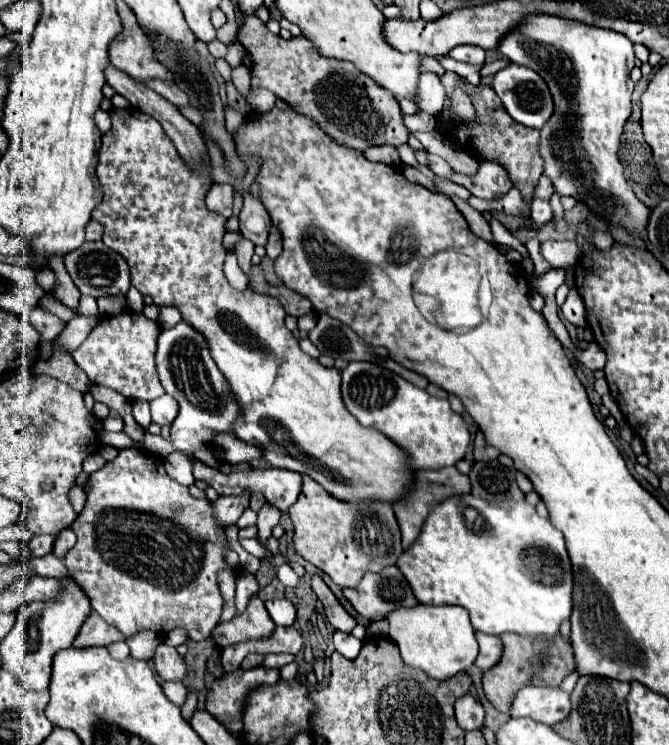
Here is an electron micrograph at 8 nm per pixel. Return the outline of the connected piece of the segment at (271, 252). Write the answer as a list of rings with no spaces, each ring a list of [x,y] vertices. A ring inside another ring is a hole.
[[[271,226],[270,228],[265,249],[266,255],[273,260],[275,260],[282,252],[282,237],[274,226]]]

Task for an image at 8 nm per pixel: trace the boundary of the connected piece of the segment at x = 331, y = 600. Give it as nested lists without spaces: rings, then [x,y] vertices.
[[[315,575],[311,585],[313,585],[313,591],[317,593],[319,601],[325,605],[325,617],[333,625],[333,629],[351,633],[353,627],[357,625],[357,621],[343,609],[343,605],[337,601],[337,597],[331,593],[331,589],[325,585],[325,581],[319,575]]]

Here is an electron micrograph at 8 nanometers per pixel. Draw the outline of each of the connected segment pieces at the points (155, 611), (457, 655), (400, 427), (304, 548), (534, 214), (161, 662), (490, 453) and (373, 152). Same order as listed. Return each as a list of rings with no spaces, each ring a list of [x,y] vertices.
[[[121,449],[117,459],[109,461],[103,469],[91,473],[87,485],[85,485],[85,491],[87,491],[87,501],[85,501],[85,507],[81,511],[81,515],[73,521],[71,529],[75,531],[77,535],[77,543],[75,547],[65,555],[65,565],[73,577],[73,581],[85,591],[85,595],[89,597],[91,601],[91,607],[113,627],[117,627],[125,637],[133,637],[141,631],[155,631],[159,635],[165,635],[169,633],[171,629],[175,627],[185,627],[189,633],[191,633],[191,639],[193,641],[203,641],[203,639],[209,639],[213,627],[219,623],[219,615],[223,611],[223,605],[225,605],[225,597],[219,589],[219,571],[223,569],[233,569],[227,561],[225,561],[225,551],[229,549],[229,541],[227,541],[227,535],[225,535],[225,527],[217,523],[215,515],[213,515],[213,503],[209,499],[193,499],[193,495],[189,493],[189,487],[183,487],[179,485],[177,481],[173,481],[167,471],[163,469],[163,459],[159,455],[147,455],[147,453],[141,453],[137,449]]]
[[[415,605],[403,607],[387,615],[391,625],[389,639],[399,647],[403,661],[409,667],[425,671],[431,679],[449,679],[461,671],[467,671],[479,653],[475,629],[469,623],[469,615],[463,607],[457,605]]]
[[[369,361],[349,363],[343,375],[343,403],[351,415],[365,427],[375,427],[393,439],[411,457],[417,469],[443,469],[453,467],[467,453],[471,435],[467,423],[455,413],[447,399],[429,395],[425,389],[415,387],[397,373]]]
[[[303,477],[301,497],[289,507],[295,525],[297,553],[325,571],[341,589],[357,587],[365,573],[379,573],[395,565],[401,549],[401,533],[395,513],[385,503],[345,503],[333,499],[319,483]]]
[[[535,199],[533,203],[533,209],[531,209],[531,223],[533,223],[533,229],[541,229],[545,223],[549,223],[553,219],[553,213],[551,213],[551,207],[549,207],[549,201],[539,201]]]
[[[161,643],[153,655],[153,663],[163,681],[183,681],[187,677],[187,663],[175,647]]]
[[[479,431],[479,433],[475,435],[473,455],[475,455],[475,459],[477,459],[477,461],[495,461],[495,459],[499,457],[499,451],[497,451],[495,447],[491,447],[491,445],[485,441],[483,433]]]
[[[373,147],[373,149],[365,149],[363,155],[369,161],[381,161],[381,163],[387,163],[387,165],[393,165],[393,167],[401,165],[395,147]]]

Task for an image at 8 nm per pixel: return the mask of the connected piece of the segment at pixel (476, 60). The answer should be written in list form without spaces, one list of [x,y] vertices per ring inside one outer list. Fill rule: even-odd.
[[[459,45],[449,55],[455,61],[467,63],[467,65],[475,65],[475,67],[481,67],[485,63],[485,51],[481,47],[475,47],[475,45]]]

